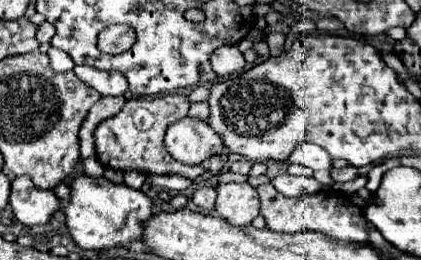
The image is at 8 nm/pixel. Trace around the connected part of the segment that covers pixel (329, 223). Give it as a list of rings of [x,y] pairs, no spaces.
[[[270,182],[260,184],[260,214],[266,220],[266,226],[274,232],[300,232],[300,230],[318,230],[330,238],[344,240],[344,242],[358,242],[366,244],[370,234],[370,222],[364,218],[364,212],[360,206],[352,204],[348,196],[334,192],[334,190],[320,190],[314,194],[304,194],[302,198],[288,198],[280,194]]]

